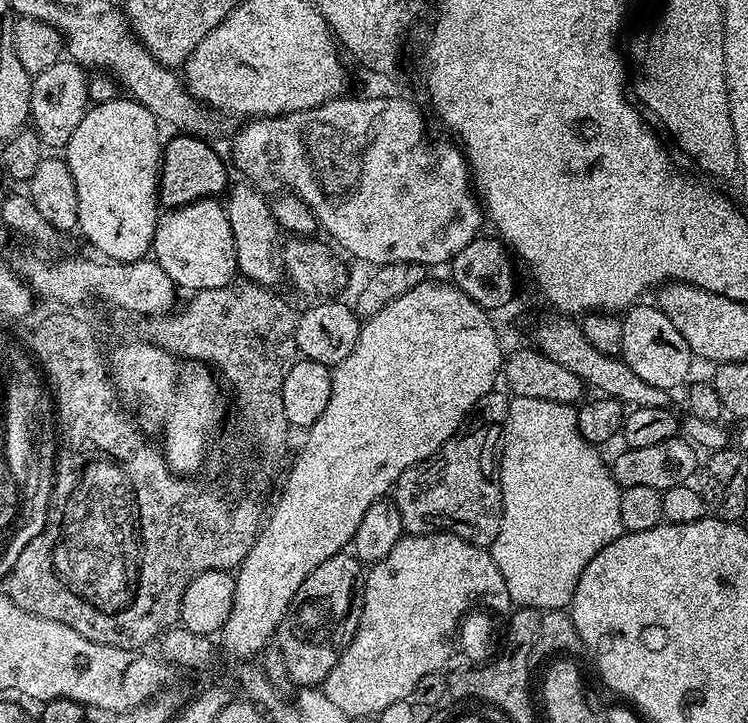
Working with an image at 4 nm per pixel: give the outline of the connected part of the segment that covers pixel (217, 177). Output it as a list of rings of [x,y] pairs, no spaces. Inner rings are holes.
[[[176,134],[172,141],[165,143],[160,158],[160,178],[158,181],[158,200],[165,209],[181,208],[199,200],[211,200],[227,193],[230,187],[228,180],[229,165],[207,144],[203,135]]]

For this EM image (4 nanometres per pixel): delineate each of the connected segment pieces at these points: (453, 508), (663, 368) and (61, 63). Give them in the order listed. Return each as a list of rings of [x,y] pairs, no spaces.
[[[493,390],[484,395],[472,407],[468,419],[433,456],[410,466],[398,477],[394,485],[394,499],[398,514],[402,514],[405,533],[421,536],[427,532],[453,532],[455,536],[474,546],[491,549],[494,538],[498,538],[502,518],[498,445],[504,435],[504,424],[508,420],[509,397],[501,392]]]
[[[637,302],[623,313],[620,356],[626,366],[630,366],[643,381],[650,382],[651,386],[675,390],[680,383],[683,385],[689,379],[688,371],[694,363],[692,351],[690,346],[686,346],[686,338],[682,338],[678,326],[666,318],[664,311],[655,303],[644,303]]]
[[[62,58],[54,62],[47,70],[42,70],[32,77],[30,90],[31,127],[40,135],[40,141],[45,149],[63,149],[70,142],[74,130],[82,123],[82,118],[88,113],[90,101],[88,98],[88,82],[90,76],[75,60]]]

